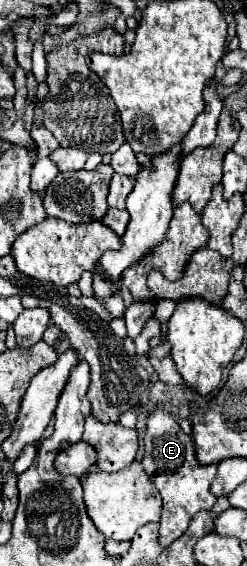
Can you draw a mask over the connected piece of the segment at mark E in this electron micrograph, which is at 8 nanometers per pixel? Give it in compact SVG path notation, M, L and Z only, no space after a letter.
M155 410L147 418L147 434L145 434L145 456L143 468L149 478L155 482L161 498L163 498L163 514L161 514L161 530L159 542L161 546L169 546L177 540L189 526L191 518L199 510L211 510L215 504L215 494L211 494L211 482L217 474L217 464L203 466L197 462L193 452L193 440L189 434L181 430L179 424L167 412Z

